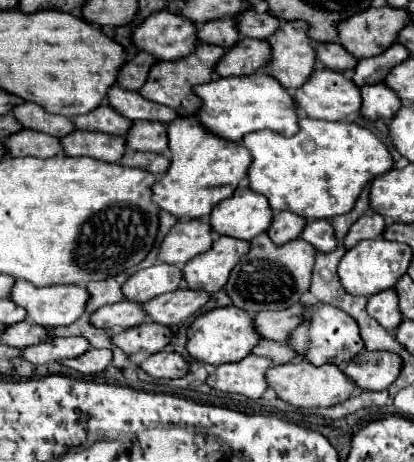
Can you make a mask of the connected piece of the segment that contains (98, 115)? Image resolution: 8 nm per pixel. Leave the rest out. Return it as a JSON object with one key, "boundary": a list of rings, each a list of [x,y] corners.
{"boundary":[[[102,104],[84,116],[76,116],[74,124],[78,130],[102,130],[116,136],[126,136],[128,128],[132,128],[132,120],[128,120],[108,104]]]}

